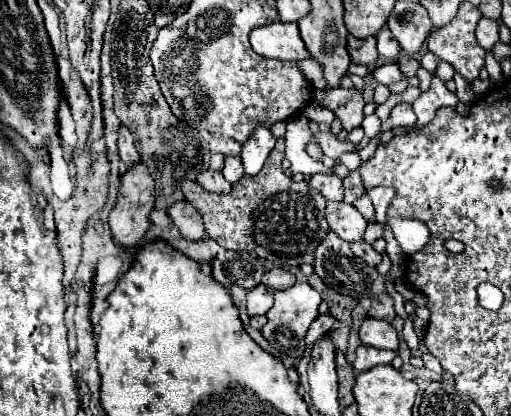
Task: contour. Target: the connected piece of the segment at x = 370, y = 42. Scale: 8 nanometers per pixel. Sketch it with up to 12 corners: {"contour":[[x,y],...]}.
{"contour":[[348,36],[348,54],[356,64],[374,64],[378,58],[374,38]]}

